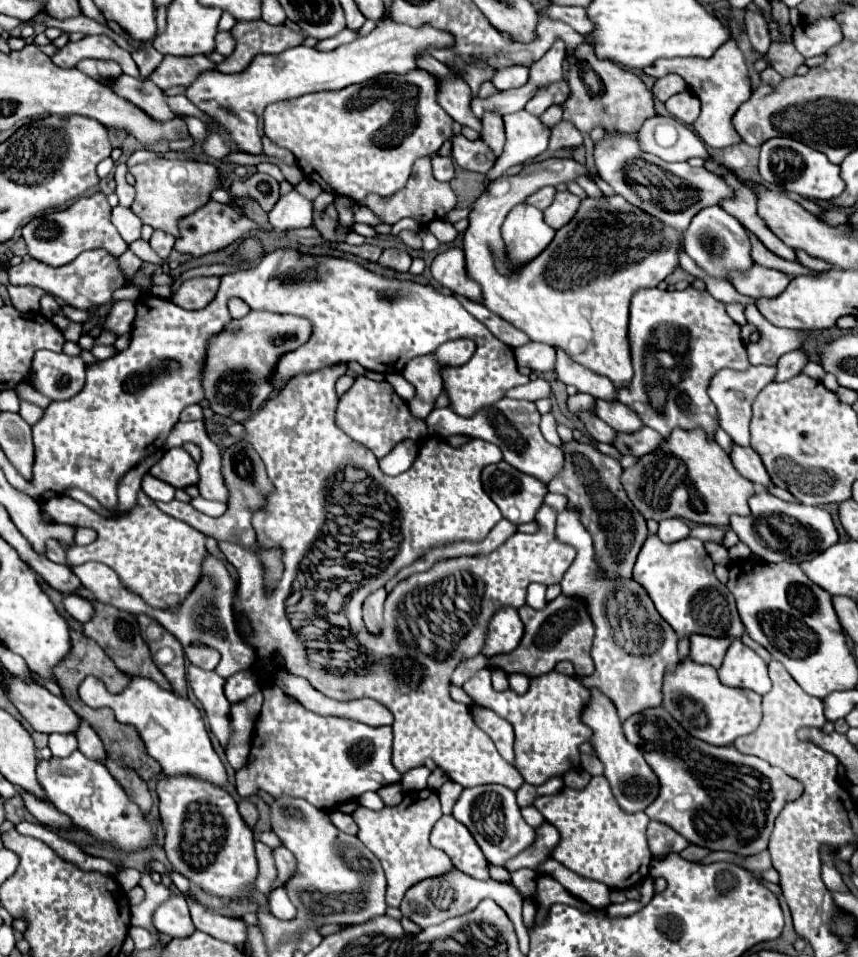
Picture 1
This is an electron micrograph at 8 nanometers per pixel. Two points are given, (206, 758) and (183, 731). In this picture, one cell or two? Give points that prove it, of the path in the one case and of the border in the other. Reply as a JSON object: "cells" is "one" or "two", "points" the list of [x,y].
{"cells":"one","points":[[191,749]]}

